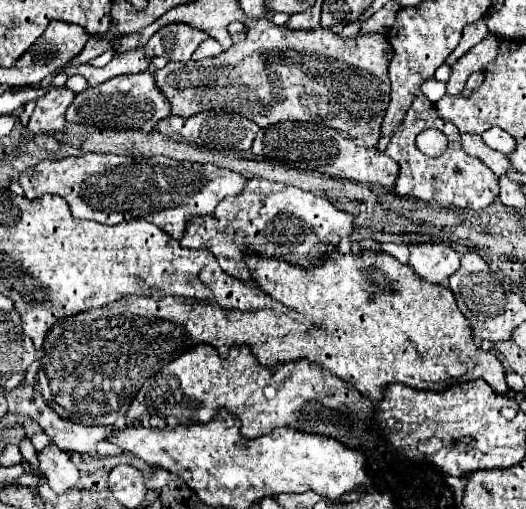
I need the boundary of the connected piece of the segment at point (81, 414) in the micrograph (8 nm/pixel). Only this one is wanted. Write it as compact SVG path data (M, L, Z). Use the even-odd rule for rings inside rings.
M332 250L320 264L312 266L312 270L280 262L278 258L264 258L262 254L244 254L244 260L260 290L272 296L276 304L284 304L286 312L282 312L282 308L275 312L240 312L224 310L216 302L198 302L180 296L166 296L156 302L148 296L130 294L128 298L120 298L108 306L60 318L46 334L42 346L44 356L40 358L40 370L36 374L44 400L60 414L60 418L86 426L118 426L148 376L184 354L188 348L204 342L212 344L220 356L224 356L224 346L230 348L232 344L248 344L258 362L264 366L310 358L312 362L330 368L334 376L356 386L358 392L372 402L382 400L380 392L390 382L400 382L416 390L442 392L452 384L482 378L496 394L508 394L502 362L474 344L472 330L456 306L454 294L444 286L424 282L418 274L414 274L412 266L400 264L390 254L382 250L358 250L348 254ZM374 270L384 274L382 284L370 280L370 272Z

